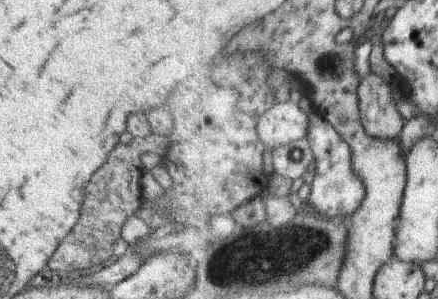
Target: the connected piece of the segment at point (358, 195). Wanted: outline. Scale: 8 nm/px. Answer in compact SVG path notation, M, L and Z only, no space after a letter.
M312 110L308 114L309 131L306 139L315 156L315 175L311 182L308 198L304 204L317 211L318 216L326 218L350 219L361 208L365 198L365 184L353 169L353 150L340 136L337 130L330 126L318 112Z

